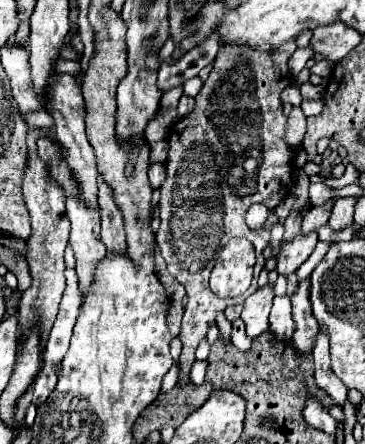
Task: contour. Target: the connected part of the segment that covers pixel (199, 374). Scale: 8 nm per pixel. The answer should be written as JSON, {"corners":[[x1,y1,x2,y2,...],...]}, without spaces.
{"corners":[[196,360,193,363,190,372,191,382,193,382,196,385,202,384,205,378,206,370,207,370,207,361]]}

